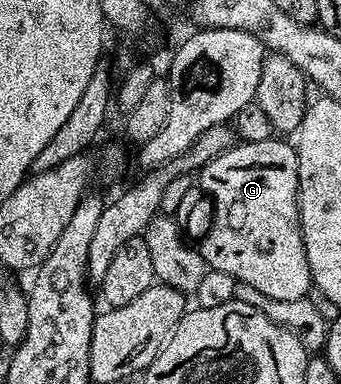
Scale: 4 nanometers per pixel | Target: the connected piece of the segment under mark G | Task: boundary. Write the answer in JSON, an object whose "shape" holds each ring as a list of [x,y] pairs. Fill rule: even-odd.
{"shape":[[[274,136],[258,142],[235,144],[227,152],[215,156],[215,160],[211,160],[206,166],[201,167],[199,185],[202,190],[205,190],[213,197],[213,223],[211,224],[211,232],[207,232],[207,236],[200,239],[199,249],[201,255],[205,258],[205,264],[208,269],[227,272],[227,276],[235,276],[238,282],[251,284],[251,288],[259,288],[259,292],[263,292],[263,296],[271,296],[271,300],[299,300],[310,293],[309,290],[313,286],[313,277],[307,264],[307,252],[303,248],[303,232],[301,231],[301,221],[299,220],[299,204],[297,203],[299,164],[297,163],[297,151],[290,143],[288,146],[287,143],[280,142],[280,140],[285,141],[280,137]]]}

